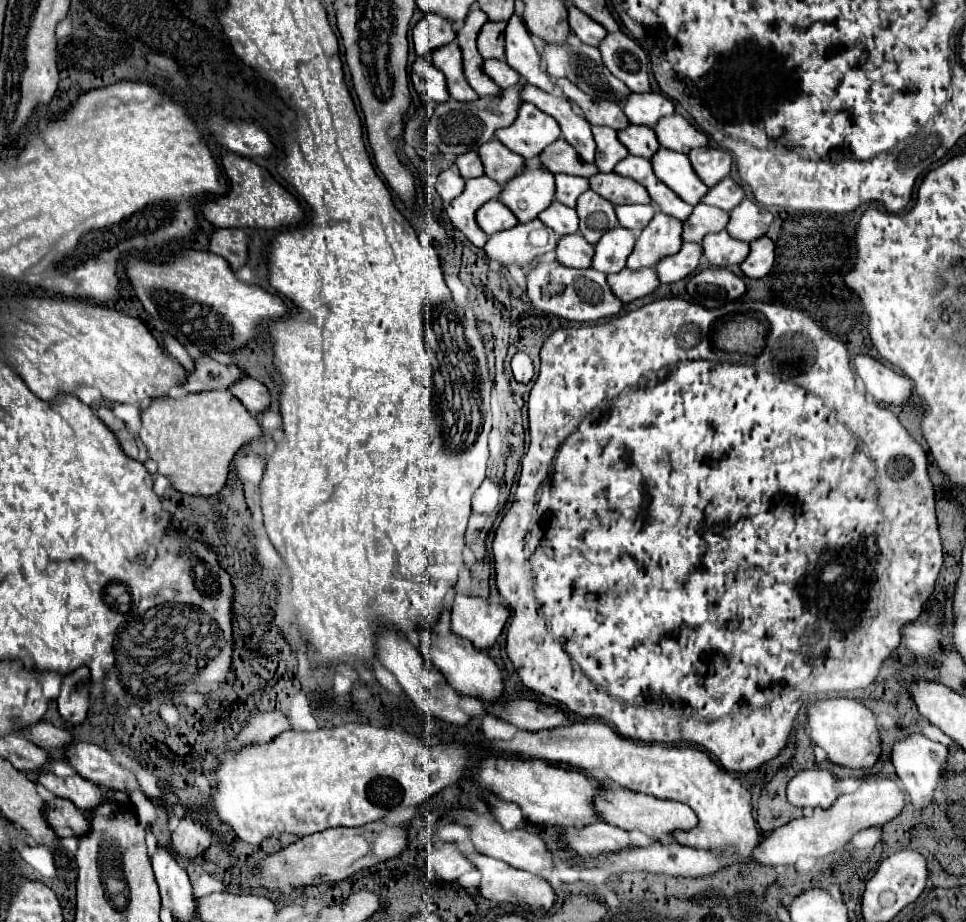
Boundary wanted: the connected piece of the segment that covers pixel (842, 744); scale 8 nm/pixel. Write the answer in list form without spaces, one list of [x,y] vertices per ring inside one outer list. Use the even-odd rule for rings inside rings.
[[[828,699],[828,701],[812,703],[808,707],[808,727],[814,745],[822,747],[834,765],[842,765],[850,769],[860,769],[860,767],[868,769],[876,765],[882,753],[880,725],[876,715],[866,705],[854,699]]]

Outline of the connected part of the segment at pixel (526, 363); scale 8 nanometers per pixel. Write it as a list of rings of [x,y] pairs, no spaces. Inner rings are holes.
[[[518,351],[512,357],[512,373],[514,373],[514,379],[520,383],[528,383],[534,377],[534,365],[526,351]]]

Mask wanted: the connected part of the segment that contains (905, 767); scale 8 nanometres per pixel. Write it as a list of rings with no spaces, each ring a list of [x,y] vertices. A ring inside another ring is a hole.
[[[910,735],[910,737],[894,743],[892,763],[894,763],[896,773],[898,773],[904,789],[910,795],[910,801],[916,809],[922,811],[934,803],[934,791],[942,779],[942,771],[946,767],[946,761],[948,761],[948,749],[936,741],[930,741],[924,735]]]

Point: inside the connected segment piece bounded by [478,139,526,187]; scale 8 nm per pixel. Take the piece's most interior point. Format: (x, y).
(500, 163)

